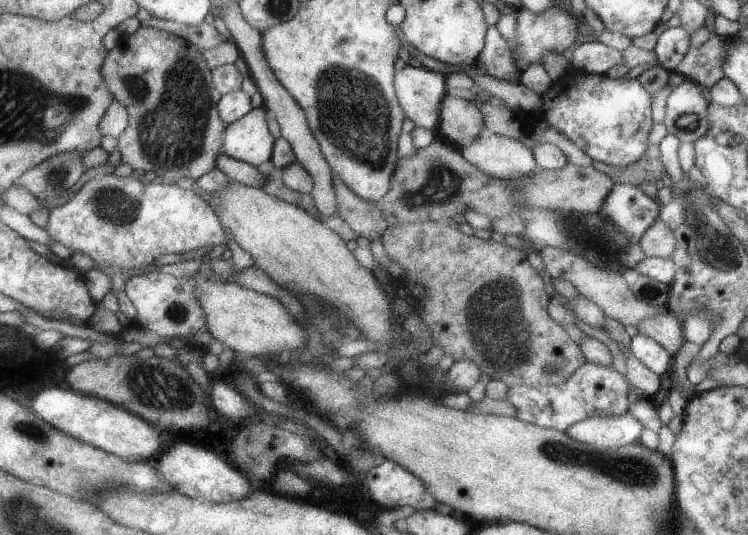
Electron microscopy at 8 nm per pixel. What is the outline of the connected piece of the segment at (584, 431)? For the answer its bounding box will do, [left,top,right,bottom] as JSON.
[564,412,643,449]

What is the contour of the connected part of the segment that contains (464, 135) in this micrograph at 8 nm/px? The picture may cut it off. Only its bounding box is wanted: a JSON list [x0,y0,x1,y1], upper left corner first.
[440,95,485,148]

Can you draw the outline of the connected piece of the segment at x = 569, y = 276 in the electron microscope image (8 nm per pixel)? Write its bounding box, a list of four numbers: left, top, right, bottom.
[539,247,669,326]

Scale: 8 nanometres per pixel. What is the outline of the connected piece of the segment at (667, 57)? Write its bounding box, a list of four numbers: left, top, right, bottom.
[654,26,689,71]

